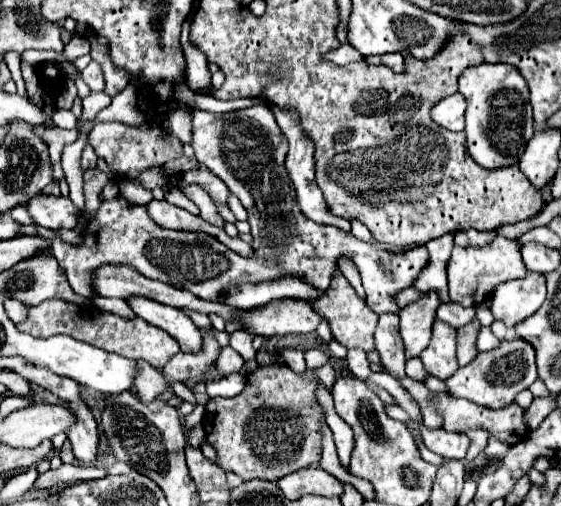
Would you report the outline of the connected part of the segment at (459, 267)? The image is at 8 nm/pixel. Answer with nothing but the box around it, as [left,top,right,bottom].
[447,237,527,305]

